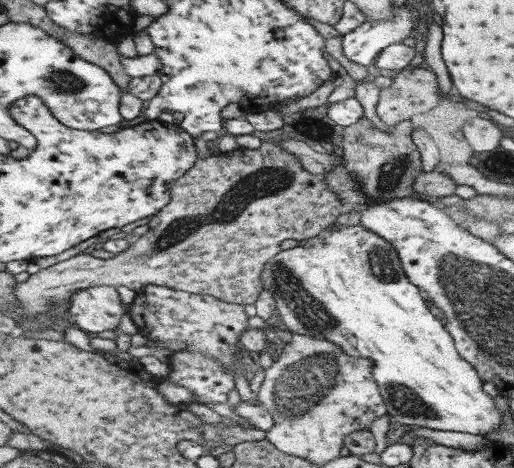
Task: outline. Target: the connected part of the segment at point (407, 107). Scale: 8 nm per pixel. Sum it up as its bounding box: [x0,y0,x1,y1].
[376,67,487,127]

